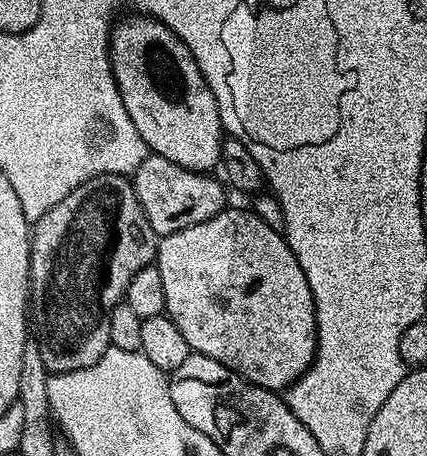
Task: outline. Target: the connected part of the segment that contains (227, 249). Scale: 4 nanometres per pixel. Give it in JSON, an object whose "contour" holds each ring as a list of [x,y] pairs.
{"contour":[[[230,206],[208,218],[208,222],[161,237],[156,263],[164,281],[165,315],[180,326],[191,352],[216,358],[216,362],[250,383],[271,390],[289,388],[314,363],[318,331],[308,278],[304,278],[304,270],[300,270],[285,235],[272,230],[252,210],[241,212]]]}

